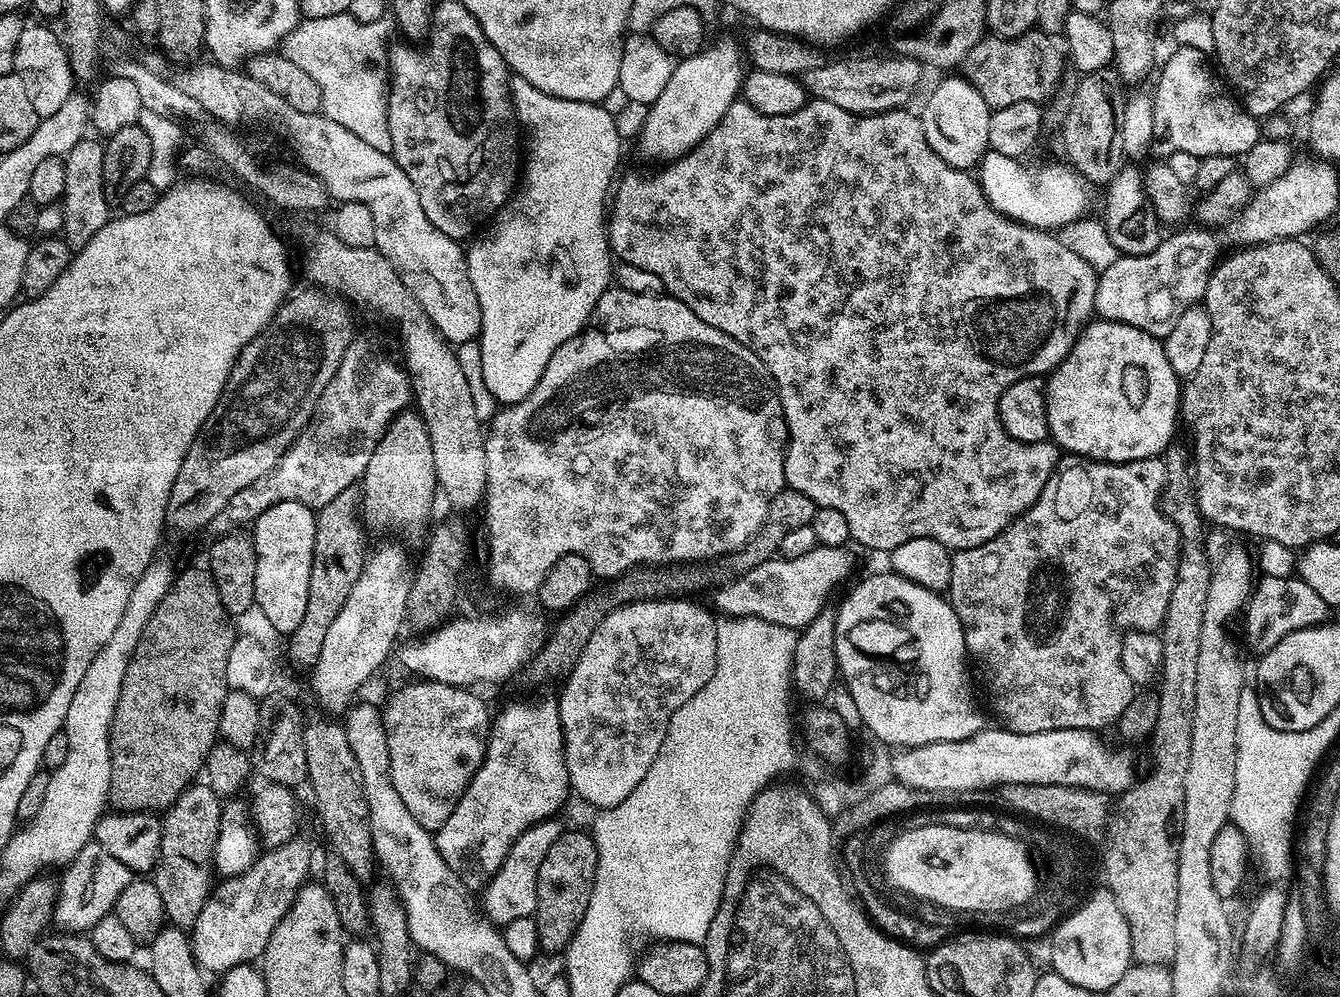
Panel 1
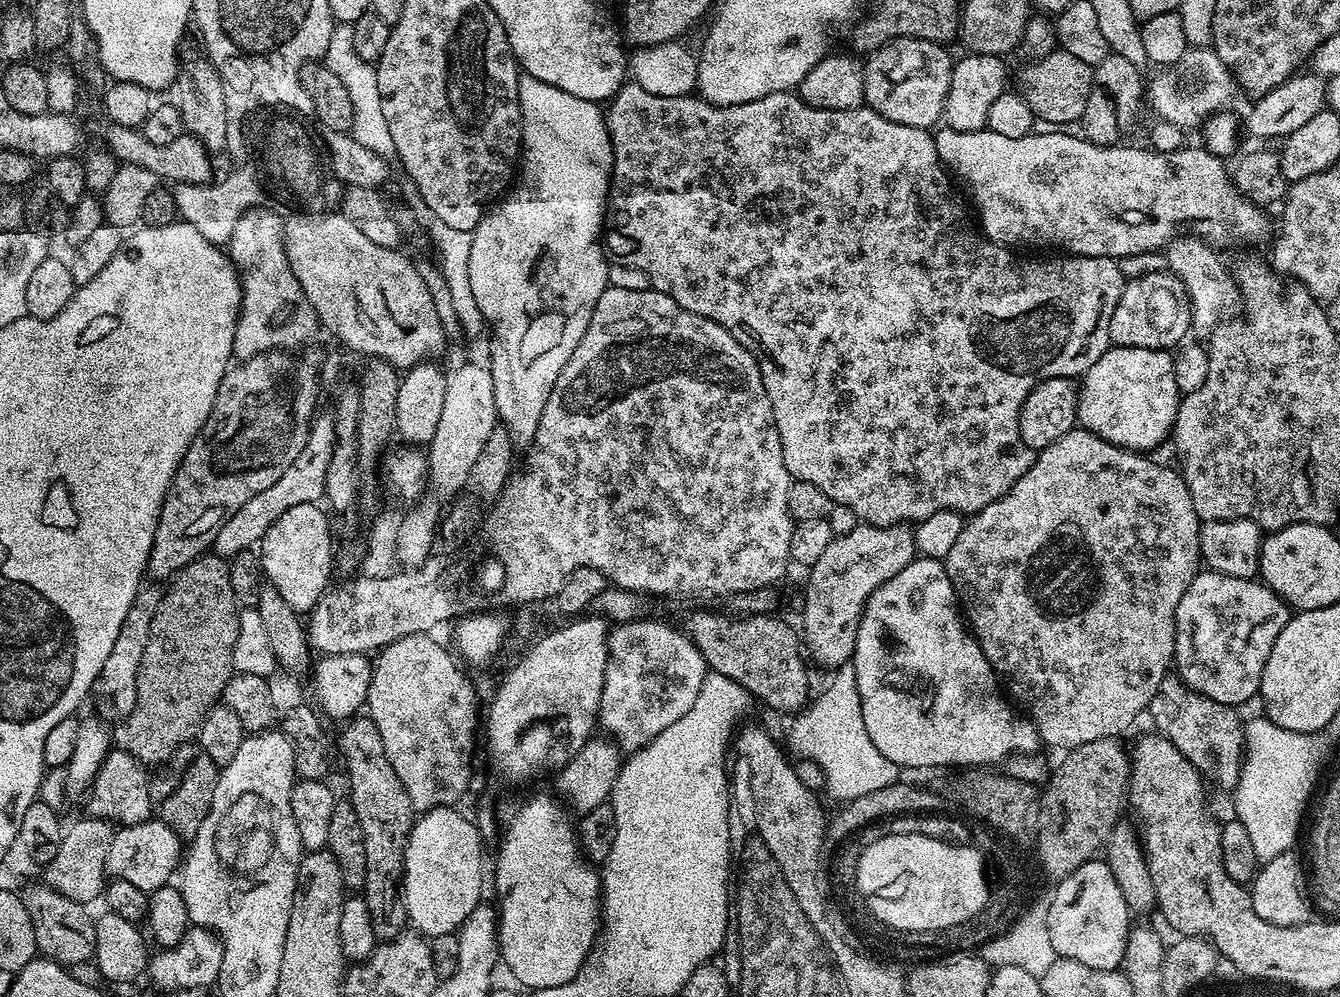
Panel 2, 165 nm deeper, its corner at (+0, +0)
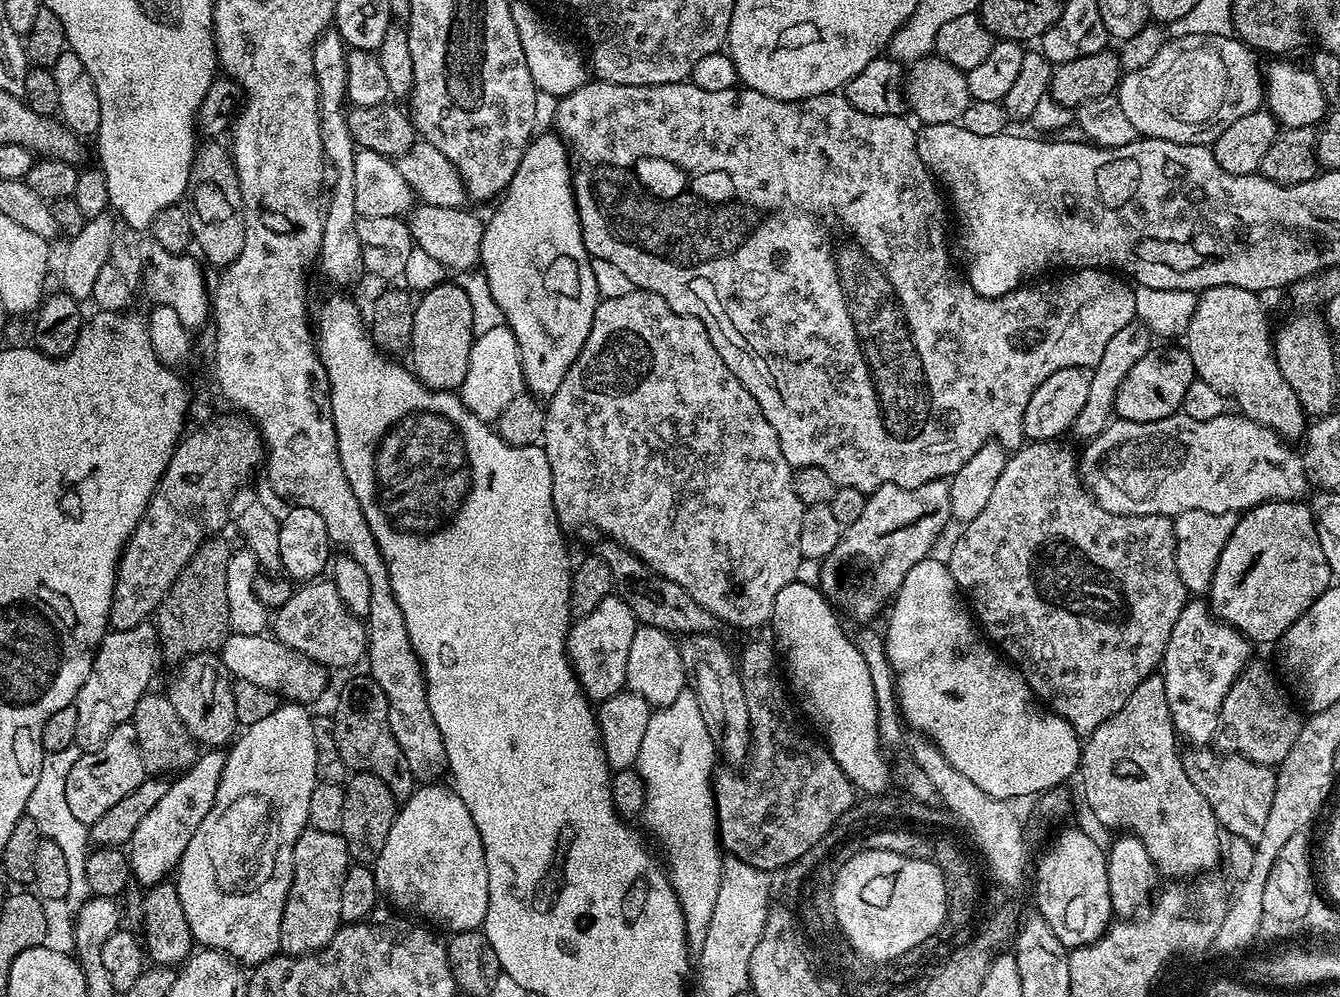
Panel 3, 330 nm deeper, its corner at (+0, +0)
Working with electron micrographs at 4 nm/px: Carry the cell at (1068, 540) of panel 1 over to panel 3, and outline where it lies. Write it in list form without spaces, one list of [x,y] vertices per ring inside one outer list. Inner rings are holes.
[[[1028,442],[1005,459],[1002,474],[998,474],[998,482],[994,482],[994,490],[986,501],[986,510],[982,510],[978,518],[967,524],[963,529],[964,533],[957,538],[952,553],[946,556],[946,563],[956,587],[970,605],[983,635],[1019,668],[1024,680],[1032,687],[1032,695],[1037,701],[1066,722],[1070,722],[1070,726],[1078,734],[1090,734],[1098,730],[1102,722],[1118,714],[1118,710],[1126,706],[1126,698],[1134,694],[1138,682],[1153,675],[1161,667],[1164,651],[1170,642],[1170,630],[1174,630],[1178,614],[1182,614],[1190,599],[1186,586],[1182,586],[1182,578],[1178,578],[1178,562],[1174,562],[1176,543],[1172,522],[1173,517],[1170,516],[1119,516],[1102,510],[1102,506],[1096,504],[1081,481],[1075,451],[1072,453],[1070,449],[1063,448],[1060,442]]]

